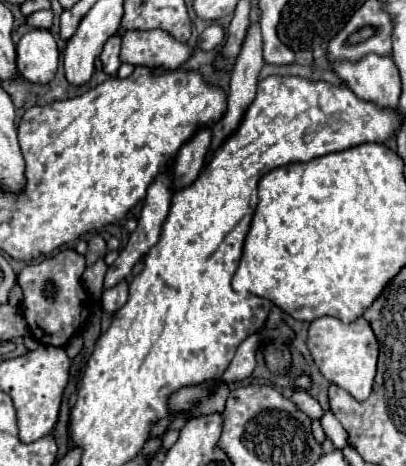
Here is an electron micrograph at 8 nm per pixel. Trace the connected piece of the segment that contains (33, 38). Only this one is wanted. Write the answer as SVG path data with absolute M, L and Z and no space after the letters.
M28 31L16 45L16 67L30 83L48 83L58 71L60 51L50 31Z

